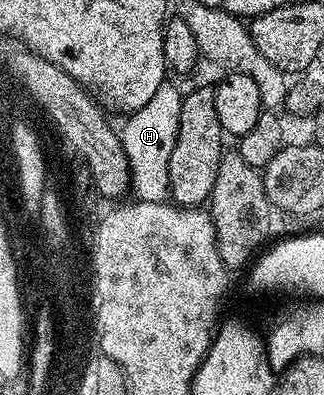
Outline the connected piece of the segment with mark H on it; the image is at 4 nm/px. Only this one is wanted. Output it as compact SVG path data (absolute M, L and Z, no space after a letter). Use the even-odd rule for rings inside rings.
M164 82L137 110L135 119L123 126L123 149L131 167L131 188L135 200L164 203L171 195L169 186L169 154L173 154L173 146L177 142L177 126L181 122L181 106L184 93L178 92L171 82Z

